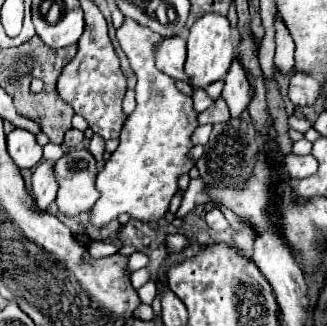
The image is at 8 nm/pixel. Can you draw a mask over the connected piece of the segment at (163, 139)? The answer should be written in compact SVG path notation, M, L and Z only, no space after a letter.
M125 18L123 26L117 30L117 40L137 74L137 108L123 126L119 148L97 174L97 190L101 192L101 198L95 206L101 206L101 214L93 208L93 222L105 224L119 214L133 214L135 220L143 222L157 222L169 210L179 176L195 166L195 160L189 158L189 150L193 148L191 134L195 126L199 126L197 112L193 110L191 96L181 94L175 80L155 66L155 46L161 42L159 34L141 26L133 18Z

